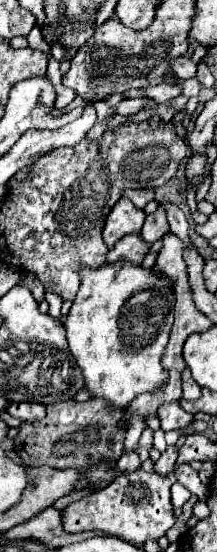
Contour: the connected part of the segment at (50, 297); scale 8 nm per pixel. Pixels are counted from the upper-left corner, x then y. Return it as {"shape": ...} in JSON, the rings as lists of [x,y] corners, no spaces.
{"shape":[[[47,293],[45,295],[45,301],[49,303],[49,315],[53,317],[53,319],[57,319],[57,321],[61,321],[61,299],[59,299],[59,295],[55,295],[55,293]]]}

